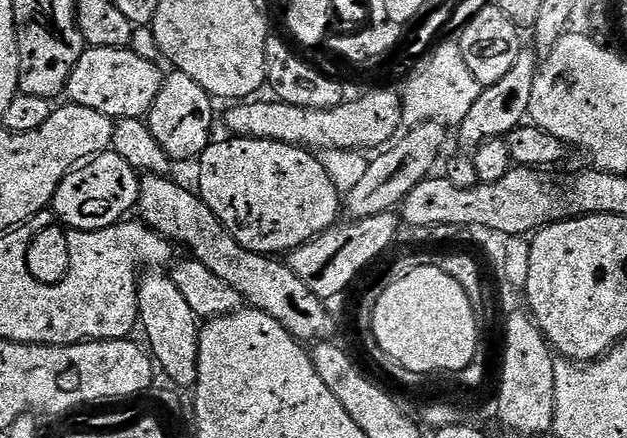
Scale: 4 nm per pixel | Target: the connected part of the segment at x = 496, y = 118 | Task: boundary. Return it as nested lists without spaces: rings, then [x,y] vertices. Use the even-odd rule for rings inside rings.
[[[522,46],[519,58],[515,60],[515,66],[506,73],[495,85],[487,85],[481,88],[475,105],[471,105],[467,117],[459,124],[462,131],[461,143],[465,149],[475,149],[488,139],[499,139],[509,135],[515,128],[526,122],[529,106],[531,105],[531,93],[535,90],[535,77],[539,66],[539,56],[532,46]]]

